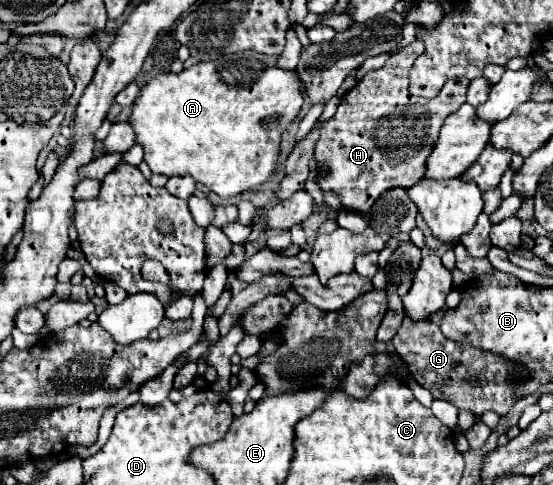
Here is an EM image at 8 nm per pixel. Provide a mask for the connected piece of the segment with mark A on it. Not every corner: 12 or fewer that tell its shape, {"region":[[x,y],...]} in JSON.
{"region":[[241,51],[159,73],[129,115],[151,173],[214,205],[275,173],[297,73]]}

